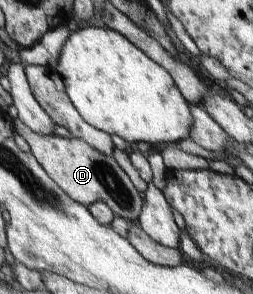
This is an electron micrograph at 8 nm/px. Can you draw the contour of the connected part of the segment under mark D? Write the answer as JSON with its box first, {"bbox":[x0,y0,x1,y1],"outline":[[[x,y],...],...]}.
{"bbox":[16,119,142,222],"outline":[[[16,119],[19,125],[19,133],[26,138],[30,144],[31,153],[41,162],[41,166],[49,173],[55,182],[74,201],[81,202],[82,205],[89,206],[102,200],[116,216],[136,222],[140,209],[142,209],[142,197],[138,195],[136,187],[128,179],[128,175],[120,169],[120,165],[114,161],[113,156],[103,154],[101,150],[94,149],[89,142],[82,138],[63,138],[57,135],[42,136],[30,128],[24,126],[20,119]]]}

